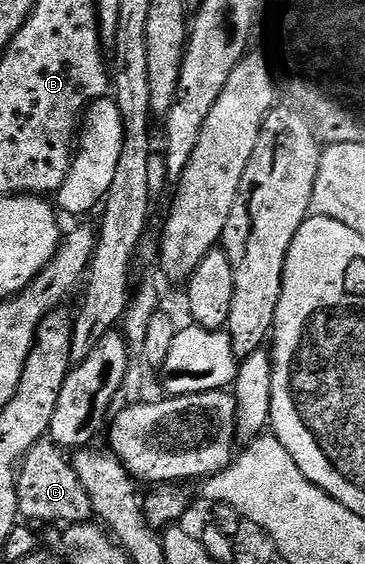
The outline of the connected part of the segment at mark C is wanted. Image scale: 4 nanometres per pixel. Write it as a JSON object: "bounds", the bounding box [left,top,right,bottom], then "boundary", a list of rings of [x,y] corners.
{"bounds":[16,440,93,524],"boundary":[[[51,440],[39,442],[34,444],[34,448],[30,448],[18,467],[16,487],[20,513],[25,519],[33,518],[28,519],[33,523],[84,524],[93,517],[90,496],[86,496],[86,488],[82,488],[69,455]]]}

